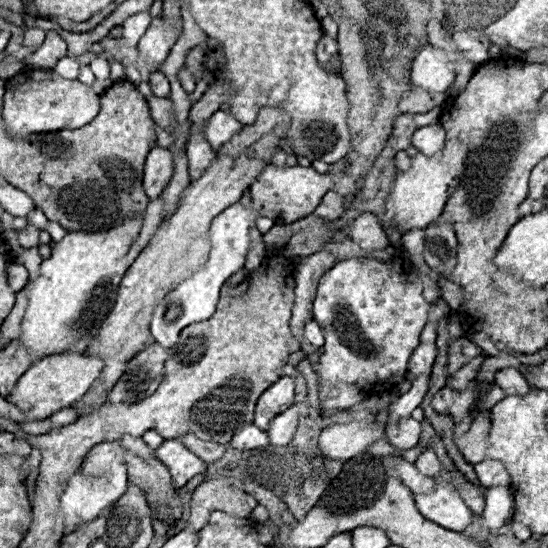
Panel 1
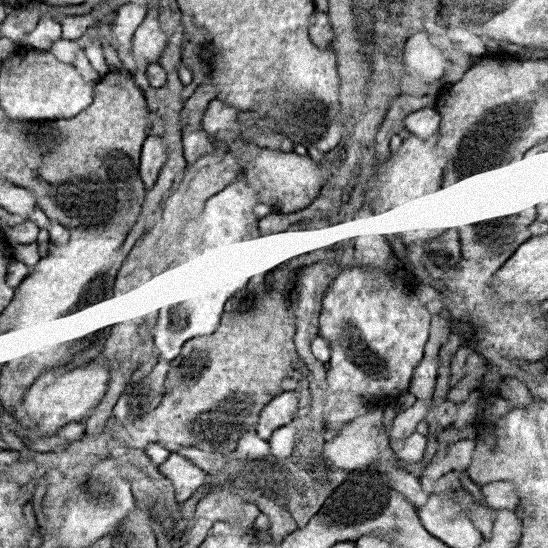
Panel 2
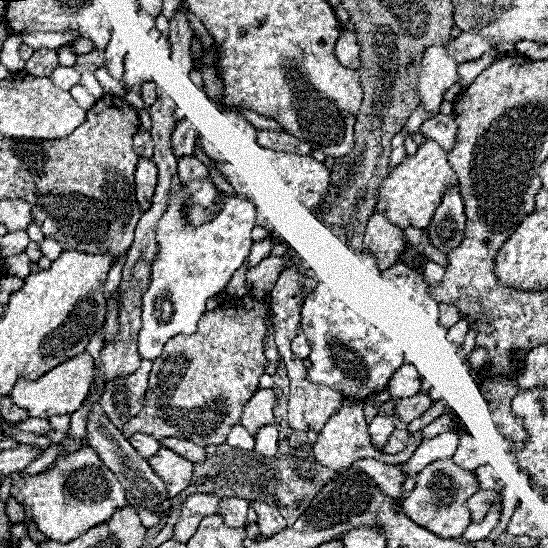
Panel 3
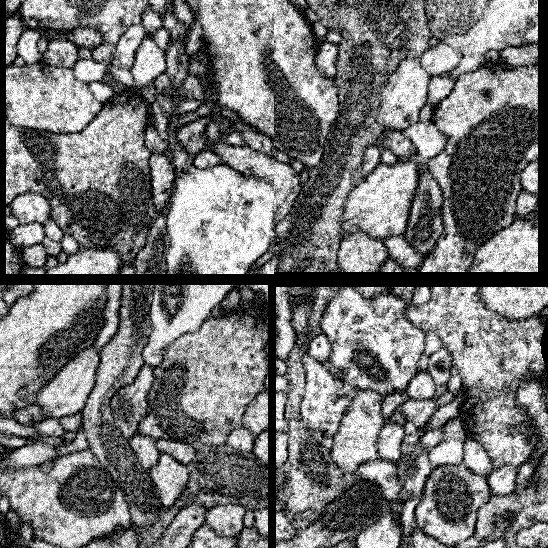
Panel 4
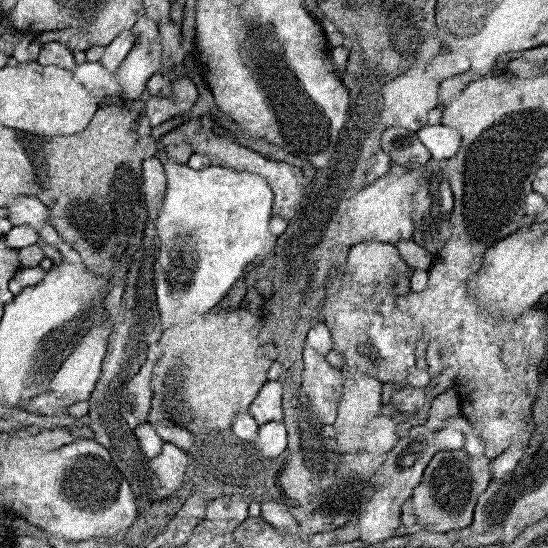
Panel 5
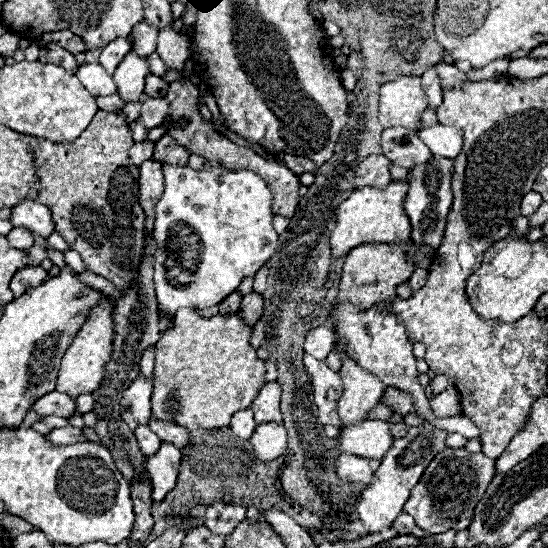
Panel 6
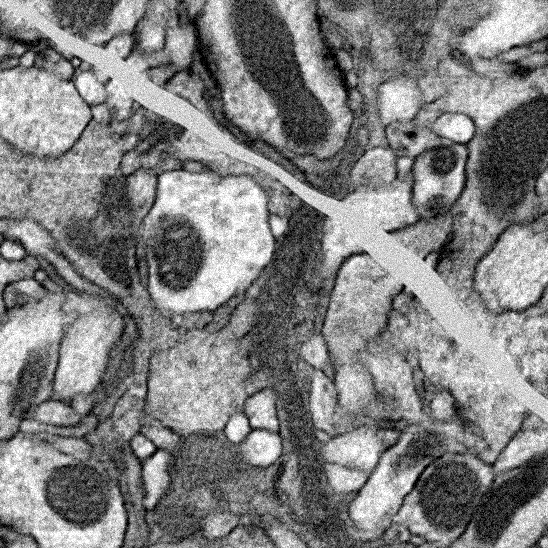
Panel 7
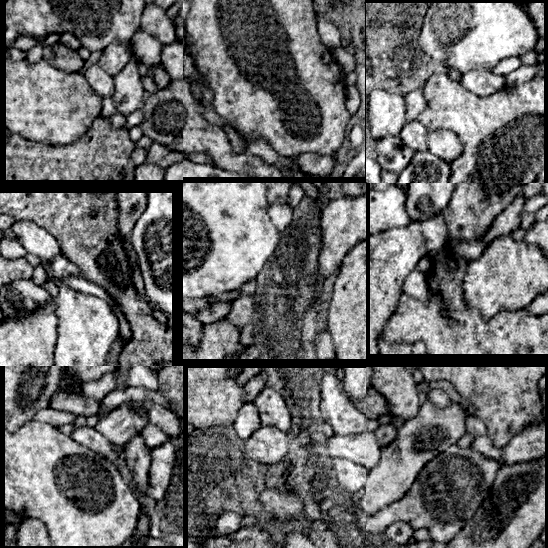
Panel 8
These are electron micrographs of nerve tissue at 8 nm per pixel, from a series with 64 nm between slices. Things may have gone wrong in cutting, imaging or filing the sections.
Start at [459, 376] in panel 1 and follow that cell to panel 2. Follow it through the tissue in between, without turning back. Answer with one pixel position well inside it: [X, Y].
[461, 392]

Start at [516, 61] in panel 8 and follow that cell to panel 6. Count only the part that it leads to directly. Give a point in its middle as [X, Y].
[499, 68]

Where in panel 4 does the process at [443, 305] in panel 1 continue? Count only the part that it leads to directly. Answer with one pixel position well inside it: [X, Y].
[433, 343]

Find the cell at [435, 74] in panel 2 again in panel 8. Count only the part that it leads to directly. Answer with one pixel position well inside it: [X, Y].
[387, 111]

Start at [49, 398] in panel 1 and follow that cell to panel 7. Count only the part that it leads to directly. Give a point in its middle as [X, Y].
[85, 354]

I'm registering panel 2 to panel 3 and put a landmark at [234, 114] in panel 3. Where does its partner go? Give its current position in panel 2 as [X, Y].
[220, 110]

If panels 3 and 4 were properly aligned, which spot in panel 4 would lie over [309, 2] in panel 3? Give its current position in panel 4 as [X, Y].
[284, 11]

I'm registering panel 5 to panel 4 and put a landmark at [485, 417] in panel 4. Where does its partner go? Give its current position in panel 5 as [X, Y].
[484, 404]

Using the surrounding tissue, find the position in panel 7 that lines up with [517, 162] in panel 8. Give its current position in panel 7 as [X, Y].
[534, 142]

